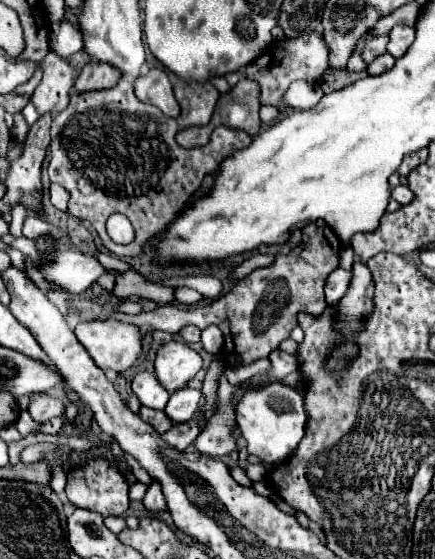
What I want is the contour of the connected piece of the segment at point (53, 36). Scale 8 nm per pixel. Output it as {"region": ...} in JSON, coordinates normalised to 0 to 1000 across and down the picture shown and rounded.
{"region":[[[156,36],[115,43],[110,64],[115,64],[115,86],[143,104],[156,104],[189,89],[189,64],[179,64],[179,50],[170,50],[170,43]]]}

